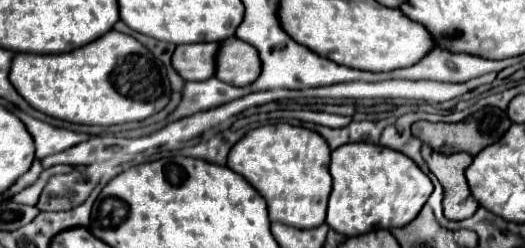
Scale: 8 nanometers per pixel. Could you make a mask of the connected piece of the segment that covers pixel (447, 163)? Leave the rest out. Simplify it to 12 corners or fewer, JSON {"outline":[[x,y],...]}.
{"outline":[[468,154],[422,158],[444,188],[444,216],[466,220],[478,210],[464,170]]}

